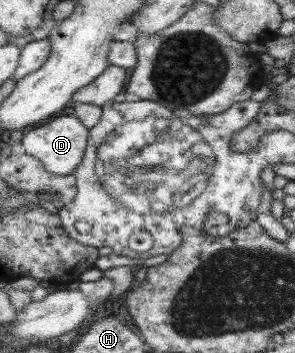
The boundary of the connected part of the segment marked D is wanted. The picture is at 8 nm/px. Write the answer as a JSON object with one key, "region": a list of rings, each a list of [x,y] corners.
{"region":[[[63,115],[24,135],[21,144],[25,148],[25,153],[41,160],[50,173],[68,176],[74,173],[85,159],[86,145],[89,145],[88,128],[81,123],[78,116]]]}

